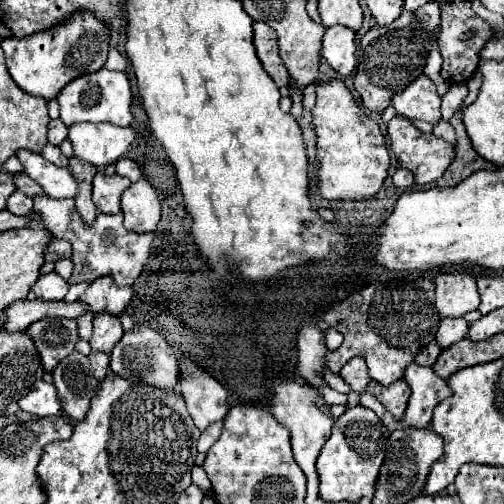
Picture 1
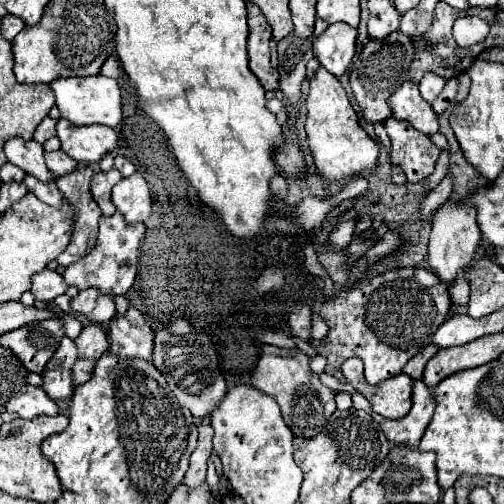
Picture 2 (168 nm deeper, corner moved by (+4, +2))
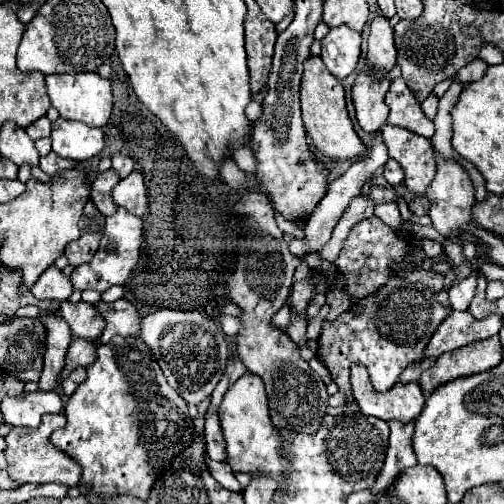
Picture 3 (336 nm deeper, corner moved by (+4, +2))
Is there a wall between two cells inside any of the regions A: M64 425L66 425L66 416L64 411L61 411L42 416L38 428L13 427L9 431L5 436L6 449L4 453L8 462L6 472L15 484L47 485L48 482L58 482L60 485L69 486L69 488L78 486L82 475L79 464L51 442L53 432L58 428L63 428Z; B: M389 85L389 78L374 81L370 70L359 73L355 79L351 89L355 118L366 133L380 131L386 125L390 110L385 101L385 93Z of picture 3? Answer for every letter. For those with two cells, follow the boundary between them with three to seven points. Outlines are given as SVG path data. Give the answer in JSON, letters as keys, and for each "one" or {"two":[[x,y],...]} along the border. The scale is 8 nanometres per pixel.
{"A":"one","B":"one"}

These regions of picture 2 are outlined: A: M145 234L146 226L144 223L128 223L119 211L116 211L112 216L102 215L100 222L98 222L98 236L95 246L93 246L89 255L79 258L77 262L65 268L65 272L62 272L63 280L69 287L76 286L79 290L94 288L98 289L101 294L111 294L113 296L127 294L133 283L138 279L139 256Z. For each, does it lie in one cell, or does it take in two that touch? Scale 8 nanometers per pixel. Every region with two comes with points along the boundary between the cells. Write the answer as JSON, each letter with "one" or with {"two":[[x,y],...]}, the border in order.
{"A":"one"}

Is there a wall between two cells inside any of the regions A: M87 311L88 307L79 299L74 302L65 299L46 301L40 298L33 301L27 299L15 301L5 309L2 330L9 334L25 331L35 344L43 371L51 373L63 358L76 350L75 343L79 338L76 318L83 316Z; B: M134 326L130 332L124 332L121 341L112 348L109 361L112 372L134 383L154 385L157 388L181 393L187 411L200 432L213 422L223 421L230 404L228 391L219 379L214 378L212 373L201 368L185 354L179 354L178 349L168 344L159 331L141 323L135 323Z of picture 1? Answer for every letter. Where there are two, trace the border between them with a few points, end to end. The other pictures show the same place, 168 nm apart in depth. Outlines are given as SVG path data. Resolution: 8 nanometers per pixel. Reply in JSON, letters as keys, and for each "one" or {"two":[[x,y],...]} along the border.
{"A":{"two":[[75,319],[61,316],[43,318],[33,322],[25,330]]},"B":{"two":[[179,354],[177,356],[178,382],[175,387],[176,390]]}}

